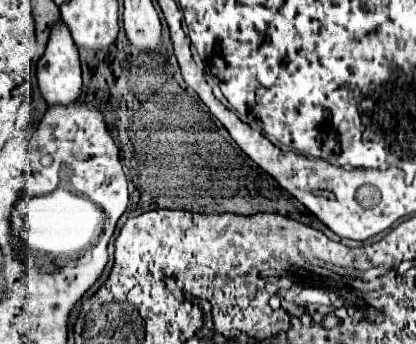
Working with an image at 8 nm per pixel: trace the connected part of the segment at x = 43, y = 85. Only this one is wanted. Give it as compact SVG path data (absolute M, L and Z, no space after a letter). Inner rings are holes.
M61 22L53 28L49 44L41 60L37 62L37 82L43 100L47 106L71 106L81 98L81 68L79 68L79 52L77 46L67 30L67 26Z

